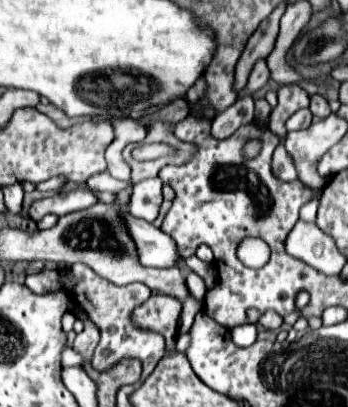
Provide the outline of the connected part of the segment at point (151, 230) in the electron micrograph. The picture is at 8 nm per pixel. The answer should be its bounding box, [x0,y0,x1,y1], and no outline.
[122,213,182,267]

